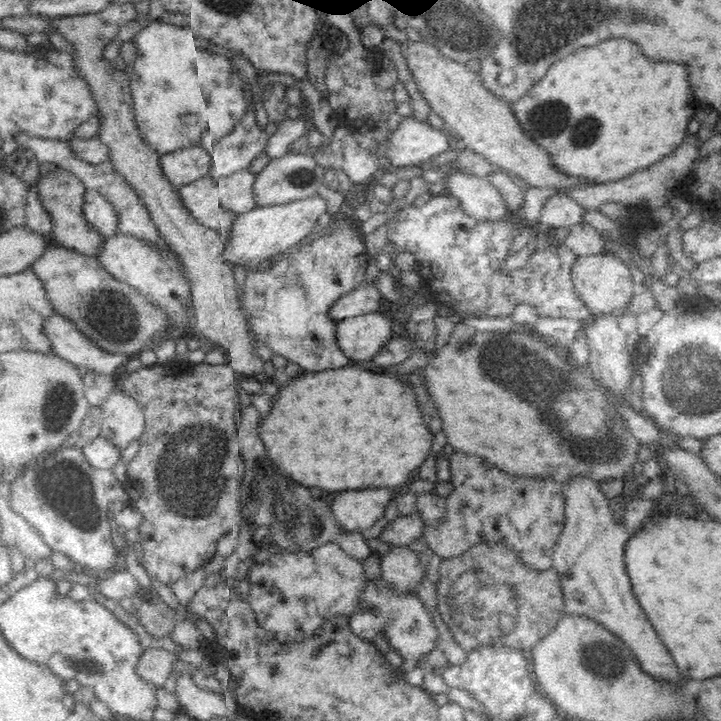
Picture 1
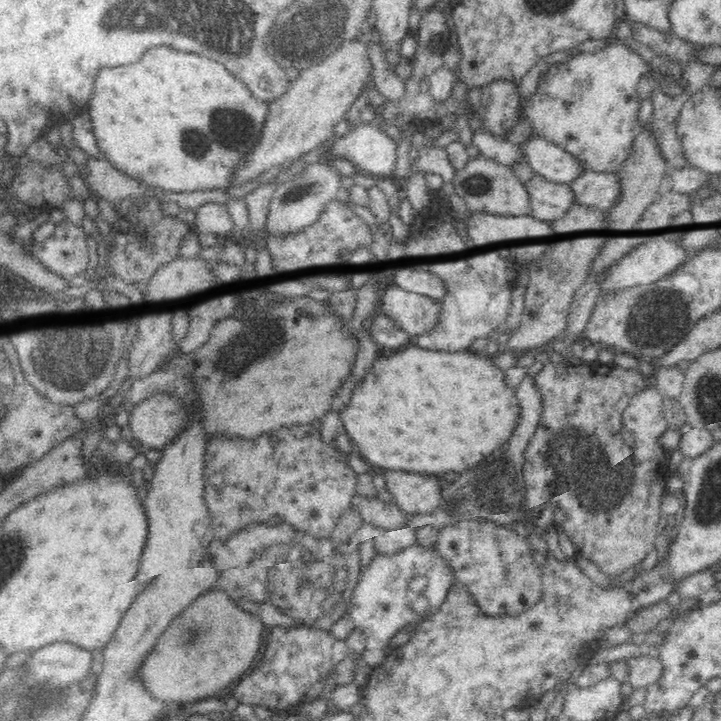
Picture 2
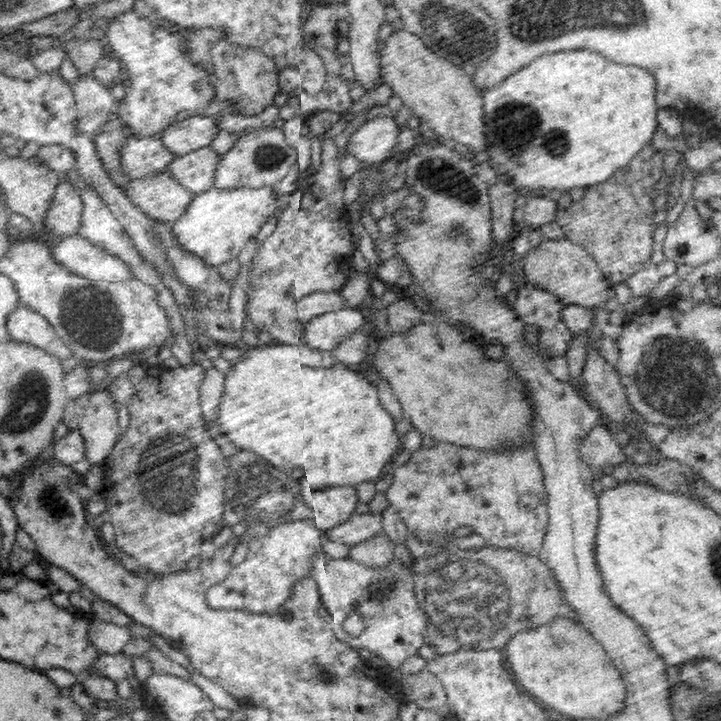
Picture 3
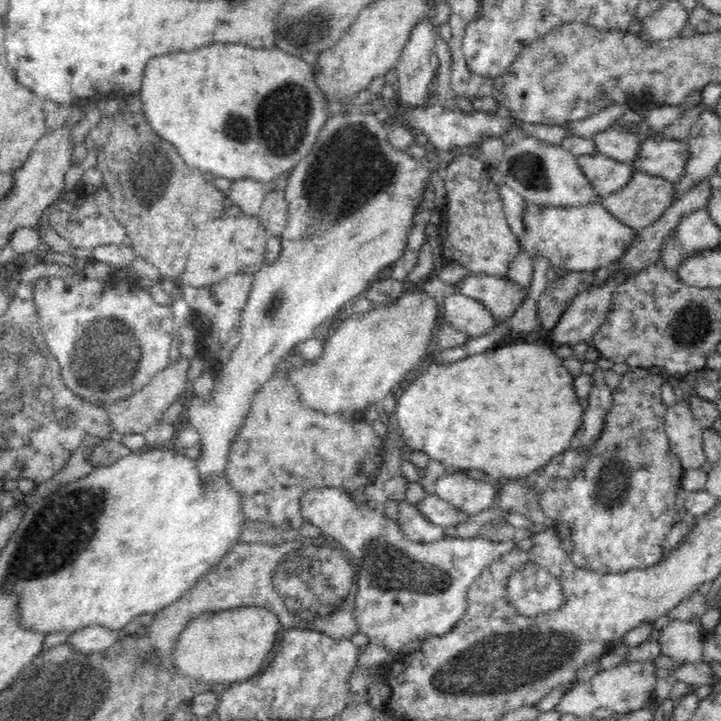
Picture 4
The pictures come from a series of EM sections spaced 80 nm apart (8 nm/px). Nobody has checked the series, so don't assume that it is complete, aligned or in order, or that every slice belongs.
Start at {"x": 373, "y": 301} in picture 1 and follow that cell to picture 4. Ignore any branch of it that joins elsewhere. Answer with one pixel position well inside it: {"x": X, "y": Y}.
{"x": 501, "y": 296}

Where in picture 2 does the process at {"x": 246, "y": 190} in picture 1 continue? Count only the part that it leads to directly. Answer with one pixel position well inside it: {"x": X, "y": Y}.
{"x": 549, "y": 202}

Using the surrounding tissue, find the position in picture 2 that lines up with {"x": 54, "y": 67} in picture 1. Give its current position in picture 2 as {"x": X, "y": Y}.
{"x": 717, "y": 95}

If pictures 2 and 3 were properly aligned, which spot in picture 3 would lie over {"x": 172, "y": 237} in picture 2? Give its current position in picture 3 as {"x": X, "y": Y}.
{"x": 584, "y": 227}

